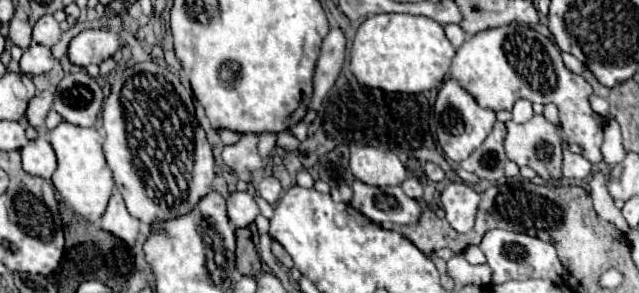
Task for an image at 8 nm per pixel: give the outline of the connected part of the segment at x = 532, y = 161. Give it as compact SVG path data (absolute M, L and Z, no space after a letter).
M534 115L528 123L516 125L514 121L506 123L508 135L504 139L504 149L510 161L518 167L528 165L544 179L560 179L562 177L562 143L558 137L558 125L552 125L544 119L544 115Z

